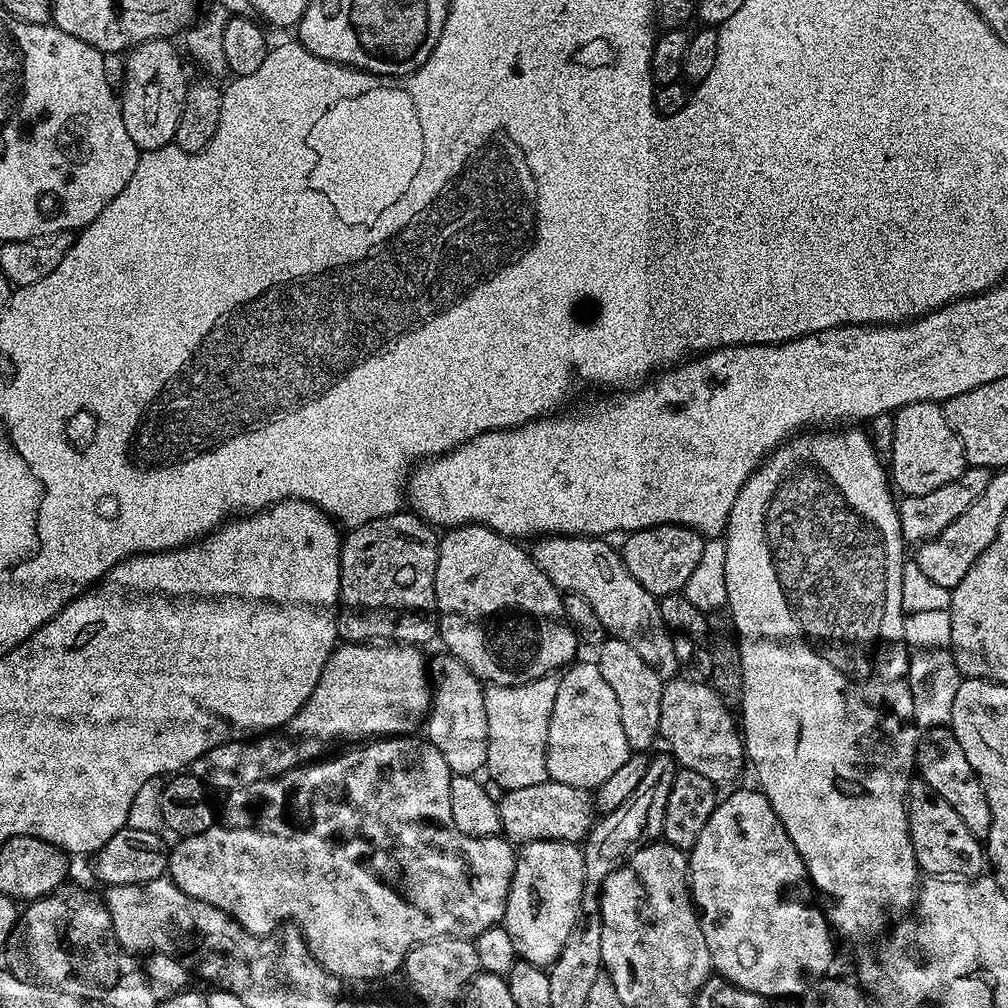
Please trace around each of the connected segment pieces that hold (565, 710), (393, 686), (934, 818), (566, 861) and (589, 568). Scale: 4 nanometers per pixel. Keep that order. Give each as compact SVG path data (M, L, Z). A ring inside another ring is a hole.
M573 663L558 679L558 698L554 698L554 714L550 714L550 730L546 738L546 770L548 779L554 782L595 790L605 784L622 766L626 766L633 751L626 742L626 729L622 726L618 698L614 698L614 690L610 690L610 682L602 678L599 663L580 663Z
M395 642L341 643L332 649L330 658L318 678L318 686L314 686L314 694L306 698L302 710L298 710L294 718L290 718L282 727L273 728L271 732L255 738L228 740L225 744L214 746L214 750L202 754L202 758L193 762L191 775L197 776L209 789L231 790L280 776L292 768L299 768L301 764L311 764L327 757L337 746L415 733L416 727L425 723L433 693L430 687L430 668L426 663L426 656L424 660L420 652L423 651L419 647Z
M919 778L908 788L908 829L921 873L932 878L976 878L985 871L986 848L981 837L970 834L954 806Z
M539 840L517 851L502 927L510 934L519 959L534 962L539 968L552 967L570 938L570 930L574 930L584 886L584 849L580 844Z
M541 536L533 543L536 545L531 545L530 555L555 588L564 594L573 592L578 594L578 598L586 598L586 602L590 602L590 607L598 613L605 633L611 639L628 643L641 656L642 662L646 662L646 666L650 666L660 675L661 680L667 682L679 673L676 671L681 671L682 665L674 654L674 642L668 624L660 613L659 599L650 594L650 590L646 590L646 586L642 586L634 574L630 574L623 555L617 549L615 552L606 541L607 539L594 536Z

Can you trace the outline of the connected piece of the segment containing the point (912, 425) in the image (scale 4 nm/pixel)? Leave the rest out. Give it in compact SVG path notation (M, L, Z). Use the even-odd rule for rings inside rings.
M927 400L907 404L905 408L897 408L894 422L894 446L890 453L890 480L897 493L904 496L921 496L930 494L930 490L938 490L938 486L946 486L946 482L954 482L961 476L966 467L964 447L954 434L950 422L946 422L946 414L939 403Z

